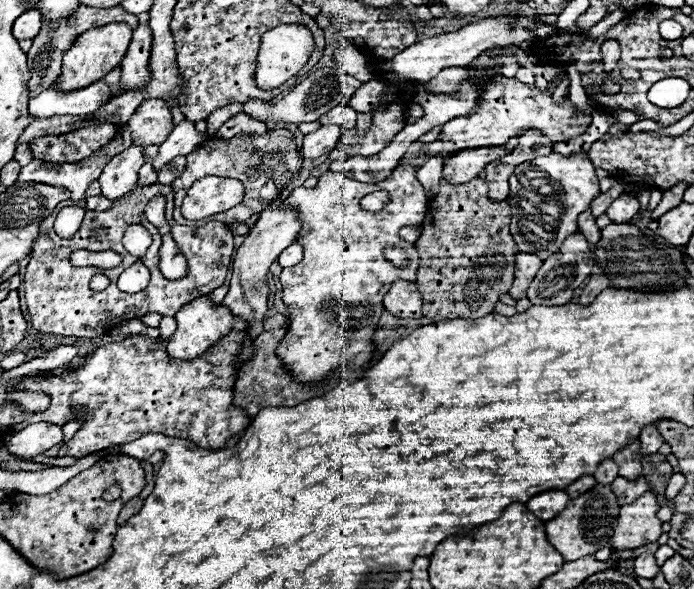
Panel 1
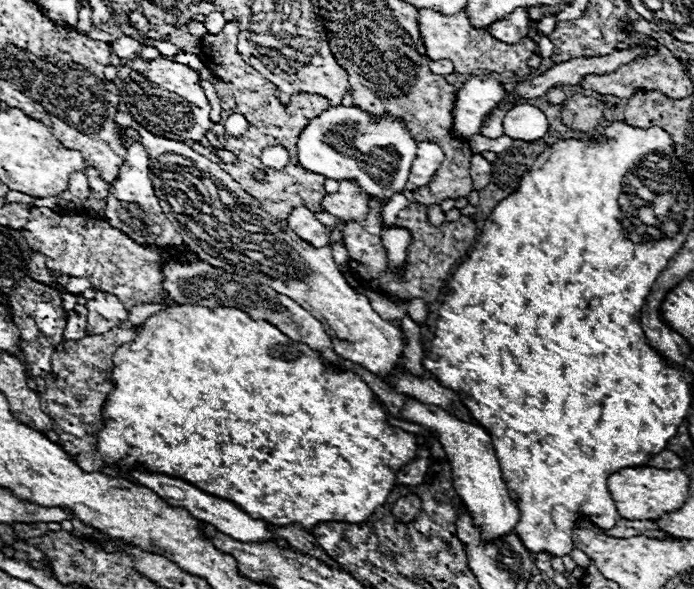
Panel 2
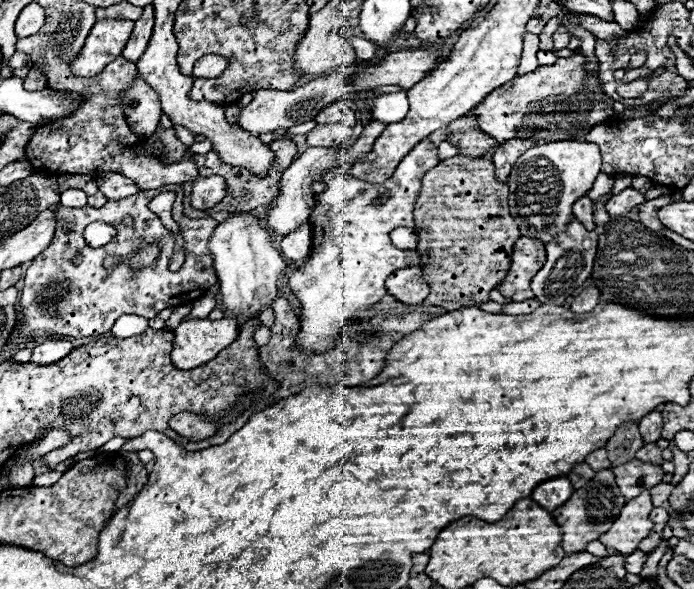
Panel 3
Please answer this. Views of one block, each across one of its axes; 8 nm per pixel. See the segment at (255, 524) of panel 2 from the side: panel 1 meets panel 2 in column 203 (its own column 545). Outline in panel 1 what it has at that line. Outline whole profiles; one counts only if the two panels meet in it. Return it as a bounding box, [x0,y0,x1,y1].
[526,490,570,522]

